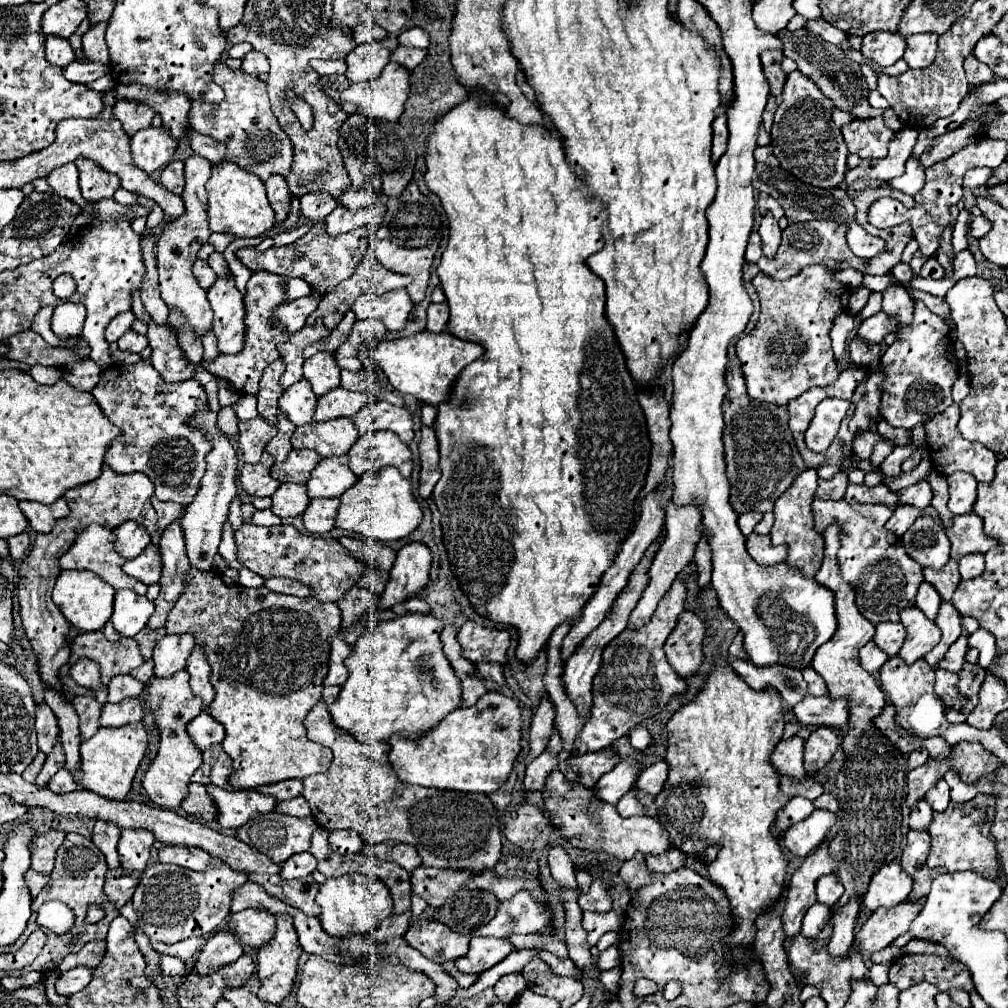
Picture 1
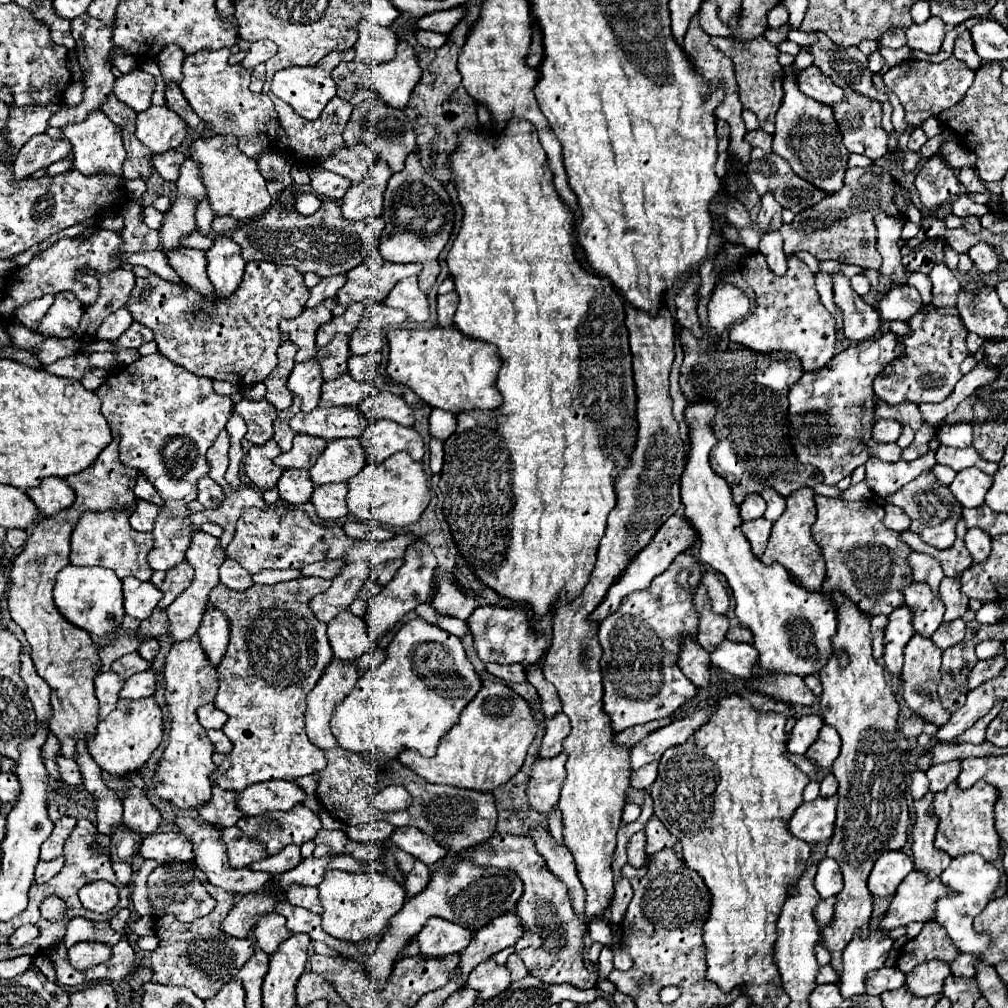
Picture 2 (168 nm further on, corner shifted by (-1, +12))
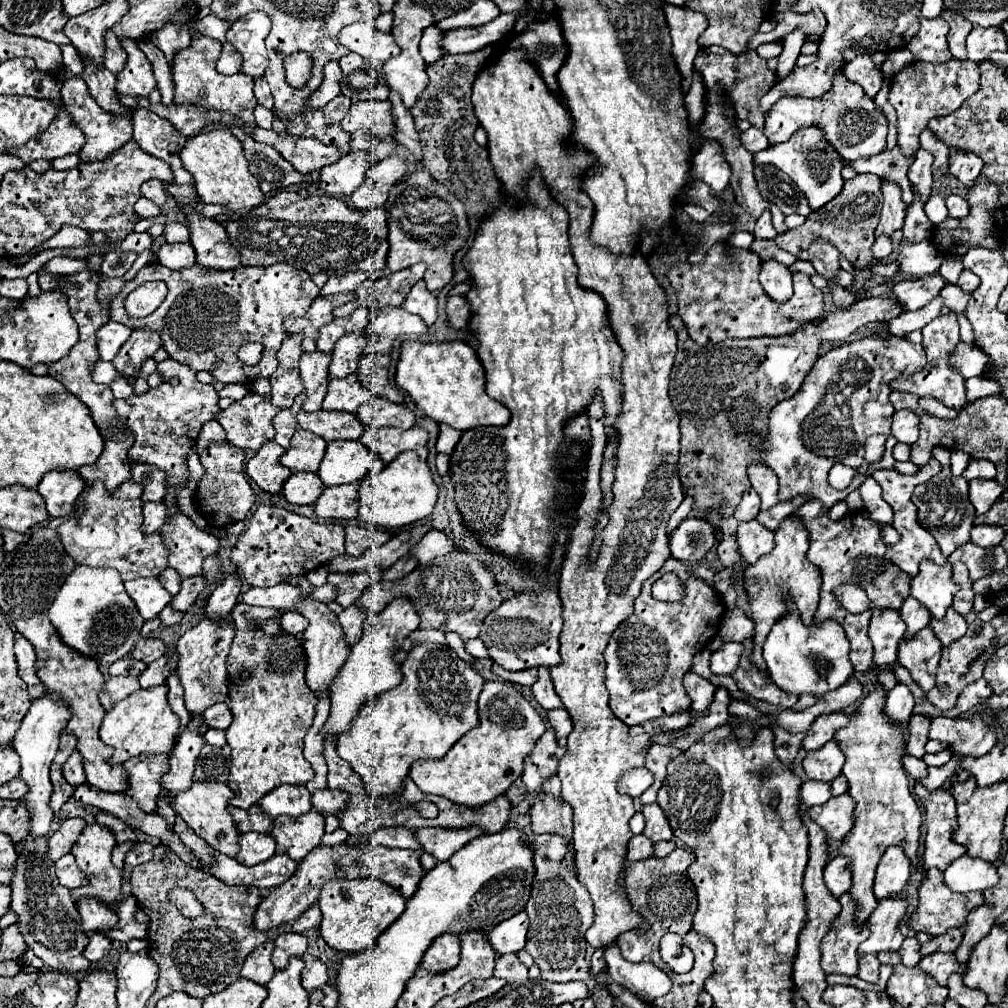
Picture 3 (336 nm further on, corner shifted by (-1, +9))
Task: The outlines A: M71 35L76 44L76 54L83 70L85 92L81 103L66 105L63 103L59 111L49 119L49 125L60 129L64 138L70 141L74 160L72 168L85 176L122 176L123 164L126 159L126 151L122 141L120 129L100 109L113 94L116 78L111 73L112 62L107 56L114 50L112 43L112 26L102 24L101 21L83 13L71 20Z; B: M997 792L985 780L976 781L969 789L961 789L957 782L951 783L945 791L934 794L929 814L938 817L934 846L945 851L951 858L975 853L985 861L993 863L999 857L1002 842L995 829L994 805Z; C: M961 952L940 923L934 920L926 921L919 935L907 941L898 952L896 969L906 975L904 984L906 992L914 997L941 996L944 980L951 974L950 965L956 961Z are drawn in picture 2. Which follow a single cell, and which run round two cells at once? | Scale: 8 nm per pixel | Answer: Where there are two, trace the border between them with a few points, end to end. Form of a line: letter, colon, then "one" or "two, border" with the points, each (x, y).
A: two, border (99, 110), (93, 110), (80, 122), (65, 124), (60, 130)
B: one
C: two, border (949, 965), (940, 960), (932, 959), (915, 966), (906, 975)

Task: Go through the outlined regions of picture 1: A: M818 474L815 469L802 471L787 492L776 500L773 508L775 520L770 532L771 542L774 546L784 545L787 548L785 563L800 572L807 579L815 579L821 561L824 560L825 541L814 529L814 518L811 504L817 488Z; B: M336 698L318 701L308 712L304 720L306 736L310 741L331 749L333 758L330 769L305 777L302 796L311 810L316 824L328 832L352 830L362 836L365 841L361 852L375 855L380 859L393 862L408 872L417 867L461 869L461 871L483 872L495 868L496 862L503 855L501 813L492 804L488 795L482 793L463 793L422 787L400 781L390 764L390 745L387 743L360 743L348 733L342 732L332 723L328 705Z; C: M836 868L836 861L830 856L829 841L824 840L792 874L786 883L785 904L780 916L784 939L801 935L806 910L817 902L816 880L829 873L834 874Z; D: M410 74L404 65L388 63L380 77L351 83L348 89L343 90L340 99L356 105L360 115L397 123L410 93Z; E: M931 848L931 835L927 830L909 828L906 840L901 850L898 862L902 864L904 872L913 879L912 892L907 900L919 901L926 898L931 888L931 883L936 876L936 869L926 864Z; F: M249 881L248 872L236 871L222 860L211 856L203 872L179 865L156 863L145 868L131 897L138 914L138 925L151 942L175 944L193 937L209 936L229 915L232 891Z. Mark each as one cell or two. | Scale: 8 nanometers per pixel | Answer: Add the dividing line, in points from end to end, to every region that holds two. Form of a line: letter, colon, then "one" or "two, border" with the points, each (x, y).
A: one
B: two, border (365, 844), (388, 839), (411, 844), (423, 865)
C: one
D: one
E: one
F: one

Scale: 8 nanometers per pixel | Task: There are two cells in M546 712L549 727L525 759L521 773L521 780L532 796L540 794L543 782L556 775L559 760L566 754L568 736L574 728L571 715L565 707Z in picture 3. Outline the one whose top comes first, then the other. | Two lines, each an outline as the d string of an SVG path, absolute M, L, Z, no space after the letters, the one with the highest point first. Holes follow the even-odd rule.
M565 707L547 710L547 721L554 729L559 746L566 747L569 734L573 731L572 718Z
M548 727L523 765L521 780L530 795L542 792L543 782L556 775L559 760L566 754L566 747L559 746L552 727Z

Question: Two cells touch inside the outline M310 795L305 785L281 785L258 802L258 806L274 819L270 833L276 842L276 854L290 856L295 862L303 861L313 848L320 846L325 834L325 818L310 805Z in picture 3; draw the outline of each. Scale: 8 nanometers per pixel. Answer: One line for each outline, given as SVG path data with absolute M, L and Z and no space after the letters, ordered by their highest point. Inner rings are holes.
M281 785L259 799L258 806L273 819L281 815L297 818L313 809L310 795L305 785Z
M312 809L297 818L281 815L274 819L271 836L276 842L276 854L303 861L313 848L320 846L325 831L325 818Z

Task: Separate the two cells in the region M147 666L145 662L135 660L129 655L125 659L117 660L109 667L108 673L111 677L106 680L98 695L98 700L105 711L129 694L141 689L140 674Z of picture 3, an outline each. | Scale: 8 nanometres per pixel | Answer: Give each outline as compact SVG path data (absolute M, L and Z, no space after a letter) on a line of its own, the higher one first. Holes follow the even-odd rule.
M131 656L125 657L125 659L117 660L109 667L109 674L111 677L129 677L137 676L140 677L140 674L145 671L148 664L135 660Z
M110 677L101 688L98 700L106 711L111 709L115 703L139 689L141 689L140 677Z

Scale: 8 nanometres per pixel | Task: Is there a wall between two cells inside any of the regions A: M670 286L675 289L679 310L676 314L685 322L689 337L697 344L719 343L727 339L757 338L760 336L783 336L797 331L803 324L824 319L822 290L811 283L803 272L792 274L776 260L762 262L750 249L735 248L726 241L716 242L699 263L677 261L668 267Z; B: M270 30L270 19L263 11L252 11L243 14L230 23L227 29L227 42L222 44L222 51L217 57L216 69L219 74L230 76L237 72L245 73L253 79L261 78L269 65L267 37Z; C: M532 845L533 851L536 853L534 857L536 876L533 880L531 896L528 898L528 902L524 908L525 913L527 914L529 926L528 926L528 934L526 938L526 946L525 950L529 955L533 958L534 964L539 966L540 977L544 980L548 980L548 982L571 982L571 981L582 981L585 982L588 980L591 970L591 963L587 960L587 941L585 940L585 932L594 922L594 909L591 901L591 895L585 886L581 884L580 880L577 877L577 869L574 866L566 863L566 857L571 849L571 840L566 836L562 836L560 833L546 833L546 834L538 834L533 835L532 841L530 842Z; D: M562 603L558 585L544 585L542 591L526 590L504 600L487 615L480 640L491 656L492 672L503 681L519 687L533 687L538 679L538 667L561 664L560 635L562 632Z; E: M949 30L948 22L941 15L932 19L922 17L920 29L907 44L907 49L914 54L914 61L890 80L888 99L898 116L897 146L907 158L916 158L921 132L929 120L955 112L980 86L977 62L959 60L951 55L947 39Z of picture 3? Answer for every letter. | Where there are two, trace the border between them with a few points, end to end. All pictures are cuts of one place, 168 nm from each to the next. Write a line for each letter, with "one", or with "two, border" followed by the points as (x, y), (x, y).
A: two, border (762, 262), (758, 281), (762, 290), (779, 303), (792, 295), (792, 274)
B: two, border (227, 42), (242, 56), (241, 70)
C: one
D: two, border (494, 663), (496, 662), (510, 670), (525, 670), (528, 667), (536, 668)
E: two, border (953, 57), (941, 63), (931, 63), (918, 59), (914, 61)

